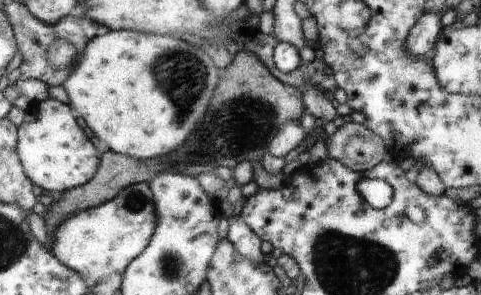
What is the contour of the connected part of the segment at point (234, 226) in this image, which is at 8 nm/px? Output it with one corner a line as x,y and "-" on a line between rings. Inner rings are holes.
241,216
229,219
228,235
226,236
239,254
255,264
261,264
261,260
266,261
267,257
261,252
261,240
255,234

